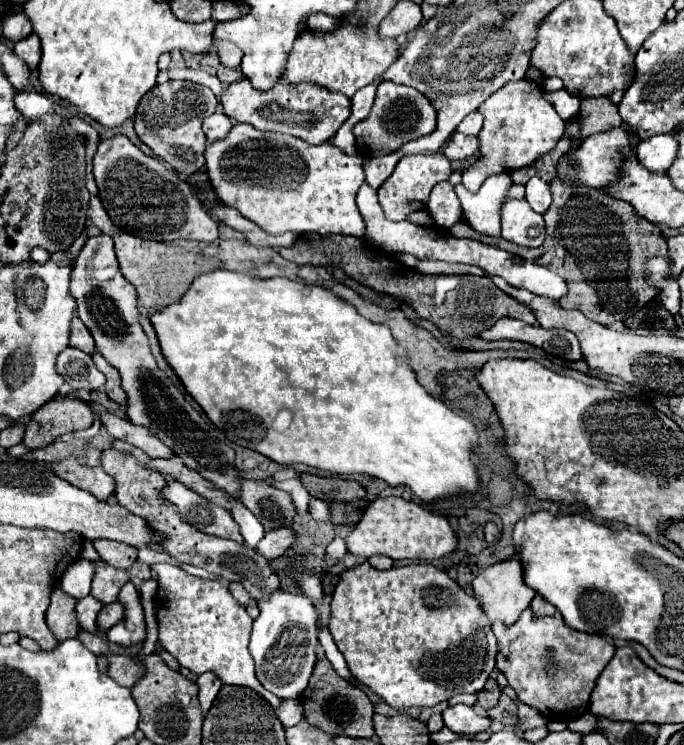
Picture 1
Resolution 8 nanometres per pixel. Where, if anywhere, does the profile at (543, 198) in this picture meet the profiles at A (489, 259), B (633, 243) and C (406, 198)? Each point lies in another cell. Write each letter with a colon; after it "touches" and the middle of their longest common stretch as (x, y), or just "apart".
A: apart
B: touches (551, 198)
C: apart

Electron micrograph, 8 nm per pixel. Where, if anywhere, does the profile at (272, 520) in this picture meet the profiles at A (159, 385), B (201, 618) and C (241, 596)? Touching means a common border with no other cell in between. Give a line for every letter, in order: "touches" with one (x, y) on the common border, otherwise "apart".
A: touches (238, 488)
B: apart
C: apart

